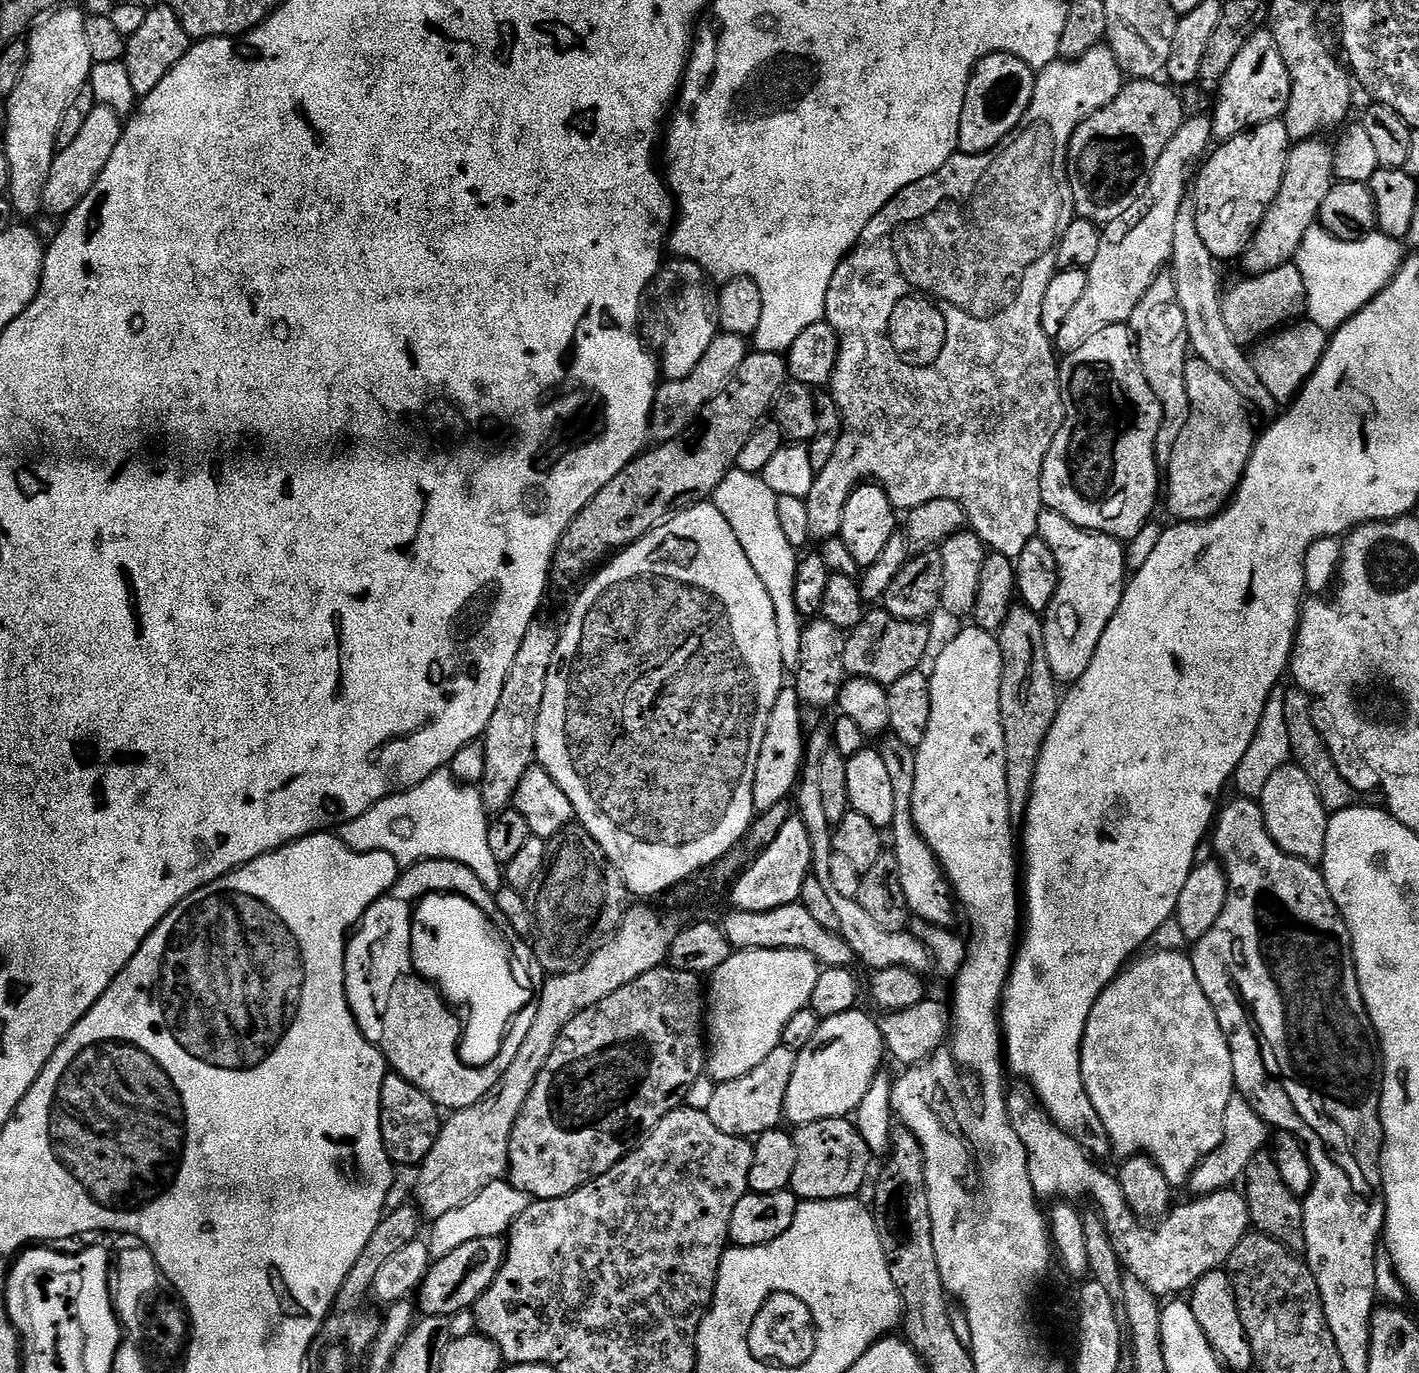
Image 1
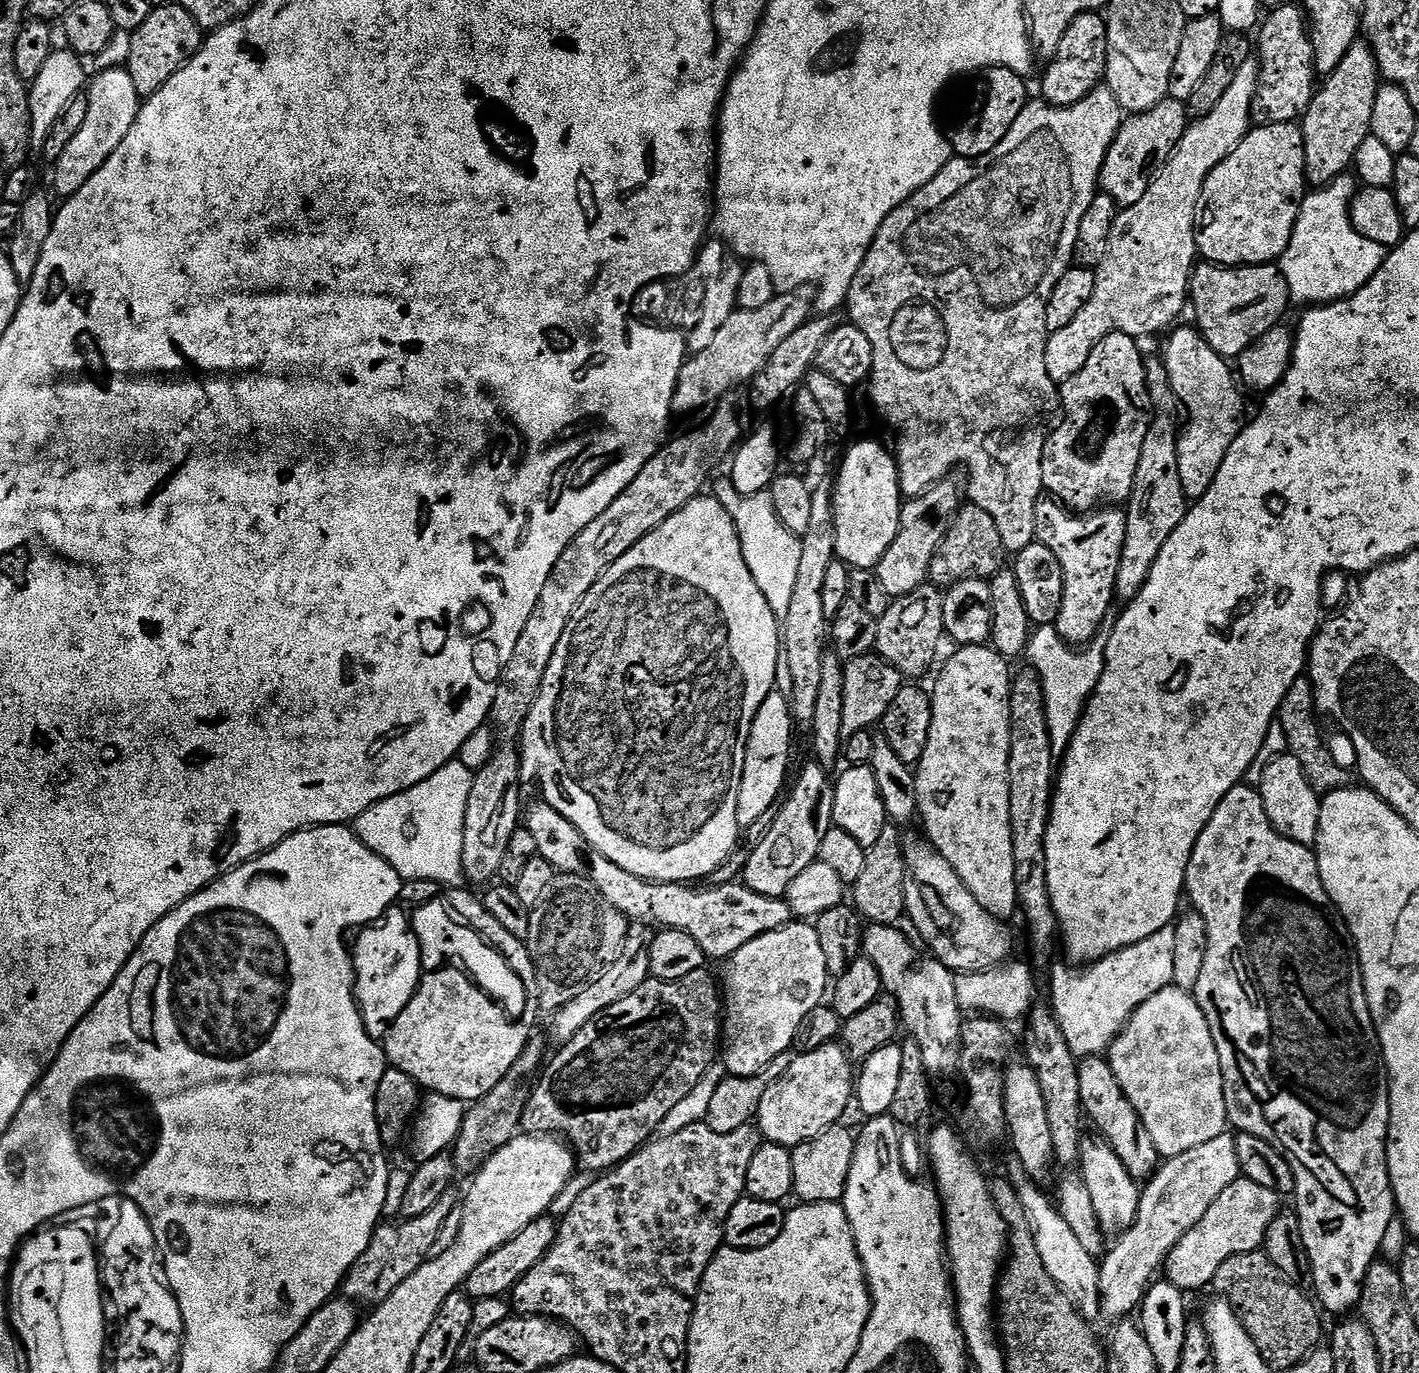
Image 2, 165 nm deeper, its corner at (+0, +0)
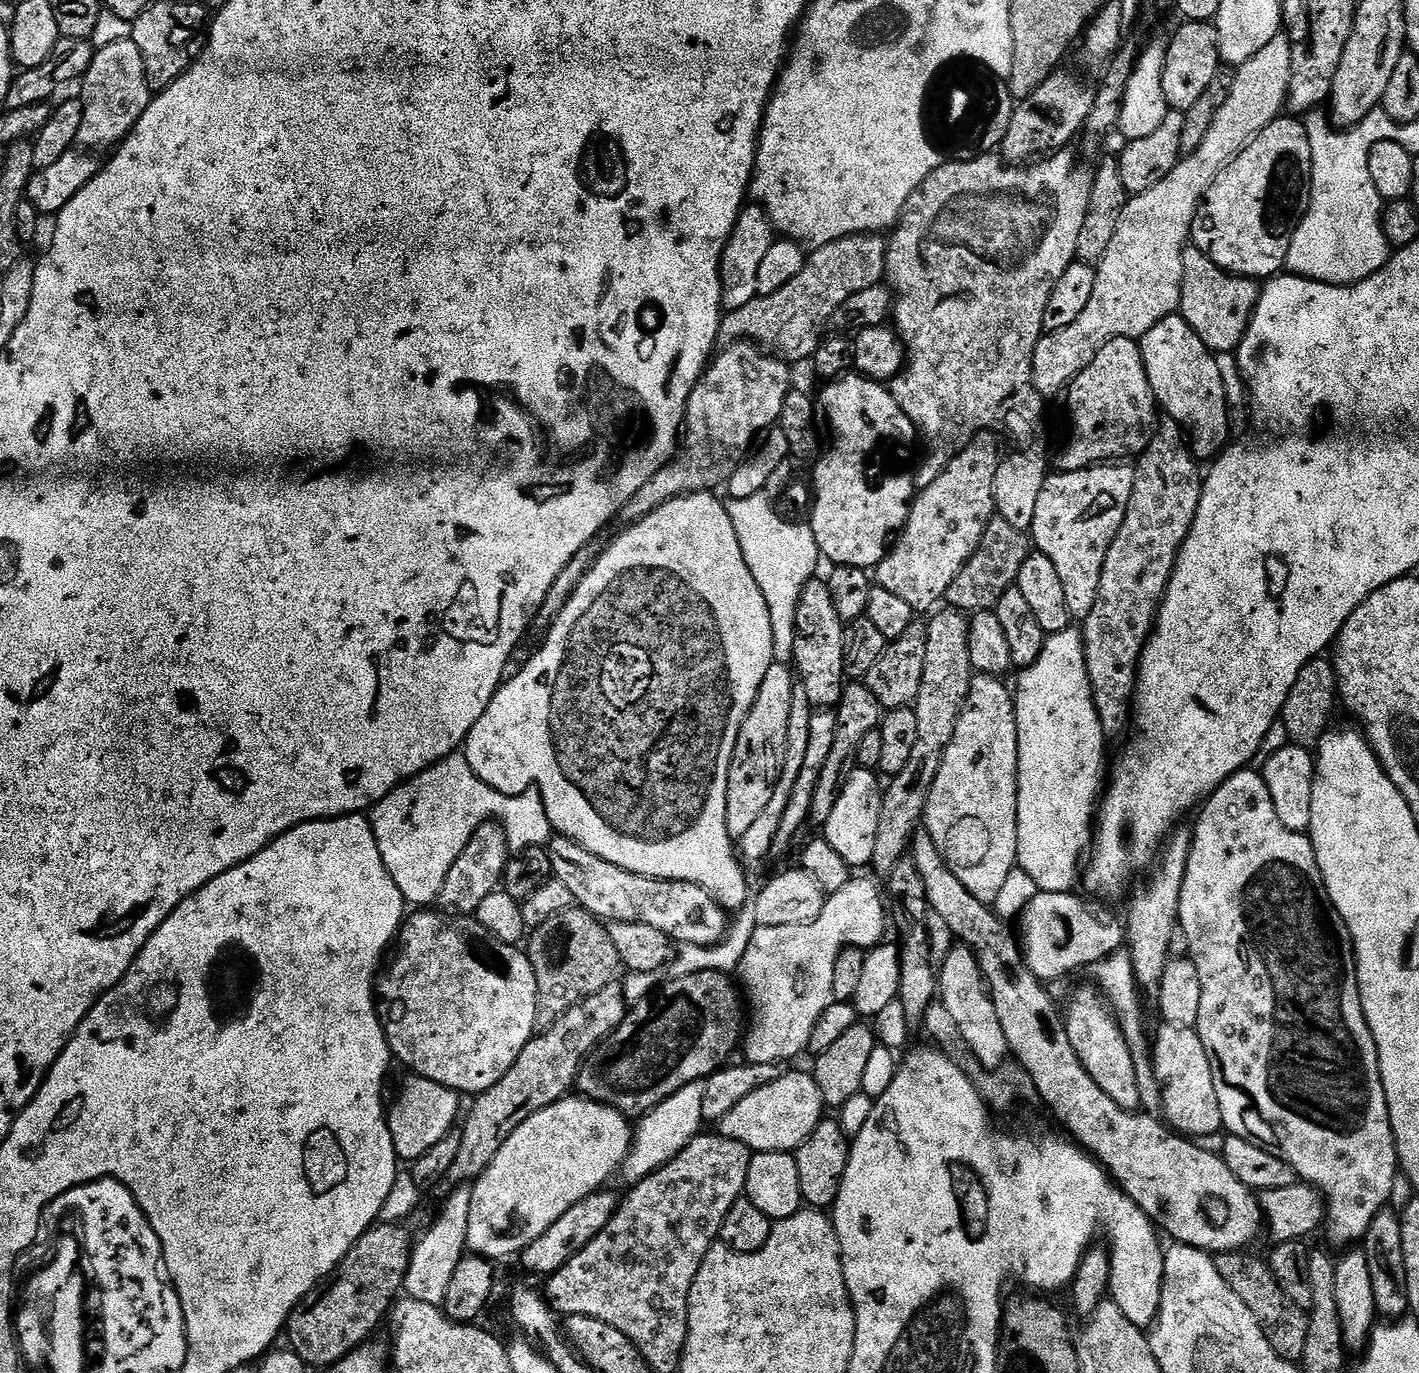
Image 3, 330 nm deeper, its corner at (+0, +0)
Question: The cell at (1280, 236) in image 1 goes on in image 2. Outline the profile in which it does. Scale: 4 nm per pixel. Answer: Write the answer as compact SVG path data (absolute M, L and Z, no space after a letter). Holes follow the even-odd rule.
M1364 42L1350 46L1338 70L1323 77L1302 117L1306 178L1313 189L1325 188L1353 167L1358 146L1362 146L1362 142L1366 142L1370 135L1374 98L1381 83L1380 69L1376 67L1372 49Z

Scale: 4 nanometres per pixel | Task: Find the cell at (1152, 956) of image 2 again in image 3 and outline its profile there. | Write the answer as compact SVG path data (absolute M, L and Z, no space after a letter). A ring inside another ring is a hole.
M1122 950L1118 951L1102 963L1095 965L1095 972L1097 980L1095 983L1110 1003L1113 1013L1120 1021L1127 1045L1130 1046L1131 1058L1134 1060L1134 1072L1137 1075L1139 1111L1148 1118L1160 1120L1164 1111L1164 1093L1157 1080L1156 1069L1153 1066L1149 1039L1148 1042L1146 1040L1142 1006L1136 990L1136 988L1138 989L1138 981L1133 970L1131 955Z

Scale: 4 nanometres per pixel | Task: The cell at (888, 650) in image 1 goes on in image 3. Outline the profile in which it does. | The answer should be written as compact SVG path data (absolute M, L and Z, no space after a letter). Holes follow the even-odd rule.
M845 683L844 693L836 705L836 729L834 730L834 746L830 750L830 758L826 758L826 766L822 766L822 774L818 778L818 786L814 792L812 803L811 823L823 826L834 811L834 802L838 802L838 794L842 794L842 786L852 773L854 761L858 754L859 744L866 739L866 734L877 731L882 719L882 709L878 698L868 689L867 683Z

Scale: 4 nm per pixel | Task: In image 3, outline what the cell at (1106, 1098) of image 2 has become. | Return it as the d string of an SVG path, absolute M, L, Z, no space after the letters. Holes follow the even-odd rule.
M1095 987L1080 988L1068 1002L1068 1009L1063 1009L1066 1034L1070 1038L1070 1046L1074 1046L1074 1054L1078 1054L1078 1062L1094 1078L1094 1083L1102 1094L1122 1106L1122 1110L1135 1112L1139 1109L1137 1075L1134 1072L1134 1060L1131 1058L1130 1046L1124 1037L1120 1021L1114 1015L1108 1000Z

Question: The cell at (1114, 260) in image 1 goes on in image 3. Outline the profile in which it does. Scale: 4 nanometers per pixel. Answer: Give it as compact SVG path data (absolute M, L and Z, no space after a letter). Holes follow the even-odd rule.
M1279 34L1260 52L1244 64L1235 69L1230 86L1230 98L1214 116L1214 123L1210 126L1202 146L1190 156L1185 156L1177 162L1174 170L1158 182L1150 190L1132 196L1128 205L1122 210L1122 218L1118 222L1118 230L1114 230L1114 242L1110 242L1110 250L1095 265L1096 277L1094 278L1094 295L1086 310L1082 310L1080 317L1070 326L1057 332L1050 332L1041 336L1038 346L1034 350L1032 363L1032 381L1034 386L1046 398L1052 398L1065 391L1068 385L1114 338L1130 338L1139 341L1150 329L1158 326L1158 322L1173 315L1180 306L1180 287L1183 284L1183 254L1189 247L1192 234L1192 223L1196 217L1200 203L1210 190L1215 180L1225 172L1228 167L1270 126L1281 119L1288 102L1288 87L1290 86L1290 70L1292 69L1292 47L1288 44L1287 35Z

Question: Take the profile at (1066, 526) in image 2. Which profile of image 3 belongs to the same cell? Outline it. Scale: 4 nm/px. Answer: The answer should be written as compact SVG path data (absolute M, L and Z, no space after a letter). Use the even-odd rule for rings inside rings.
M1105 462L1077 472L1057 471L1044 481L1042 494L1038 494L1038 503L1034 506L1034 522L1030 529L1030 540L1035 551L1046 554L1046 558L1050 558L1050 562L1054 562L1055 568L1058 569L1066 594L1066 606L1073 618L1089 616L1094 610L1094 602L1100 597L1102 566L1126 518L1130 494L1134 490L1135 473L1135 467L1124 462Z

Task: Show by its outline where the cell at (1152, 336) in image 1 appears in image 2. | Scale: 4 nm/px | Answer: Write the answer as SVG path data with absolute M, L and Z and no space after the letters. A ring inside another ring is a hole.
M1145 359L1144 373L1152 399L1154 422L1146 442L1142 442L1142 458L1138 458L1132 494L1126 501L1126 542L1116 579L1116 600L1120 602L1134 599L1138 590L1142 590L1162 546L1166 546L1166 538L1178 530L1190 507L1188 495L1182 490L1182 474L1178 474L1178 437L1182 427L1180 399L1170 386L1170 374L1166 374L1163 359Z

